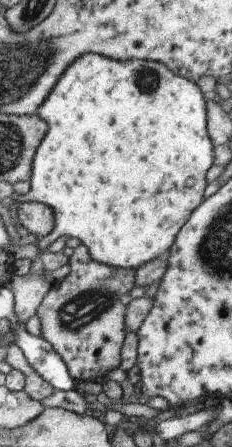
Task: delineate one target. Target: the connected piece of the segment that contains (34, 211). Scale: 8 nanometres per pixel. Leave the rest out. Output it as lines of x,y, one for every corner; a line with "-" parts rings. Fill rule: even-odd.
22,199
16,208
16,216
19,224
39,240
53,229
54,215
48,205

